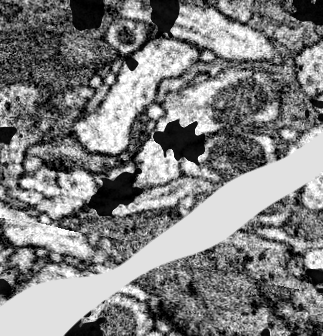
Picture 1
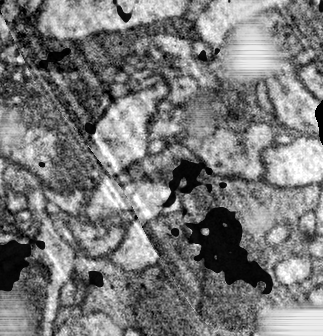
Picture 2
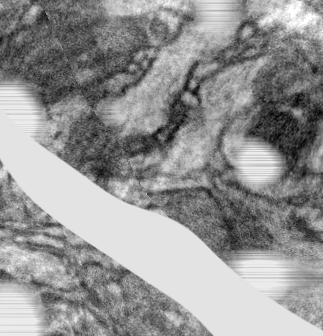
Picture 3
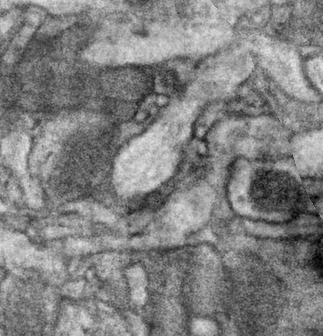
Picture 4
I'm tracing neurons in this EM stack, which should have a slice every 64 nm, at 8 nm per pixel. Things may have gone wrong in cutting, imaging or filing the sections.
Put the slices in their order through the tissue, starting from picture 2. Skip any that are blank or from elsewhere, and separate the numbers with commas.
2, 4, 3, 1

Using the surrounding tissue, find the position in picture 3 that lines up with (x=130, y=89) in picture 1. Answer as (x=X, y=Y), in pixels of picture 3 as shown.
(x=162, y=74)

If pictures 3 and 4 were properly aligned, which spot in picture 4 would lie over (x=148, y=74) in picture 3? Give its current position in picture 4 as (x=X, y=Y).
(x=155, y=124)

